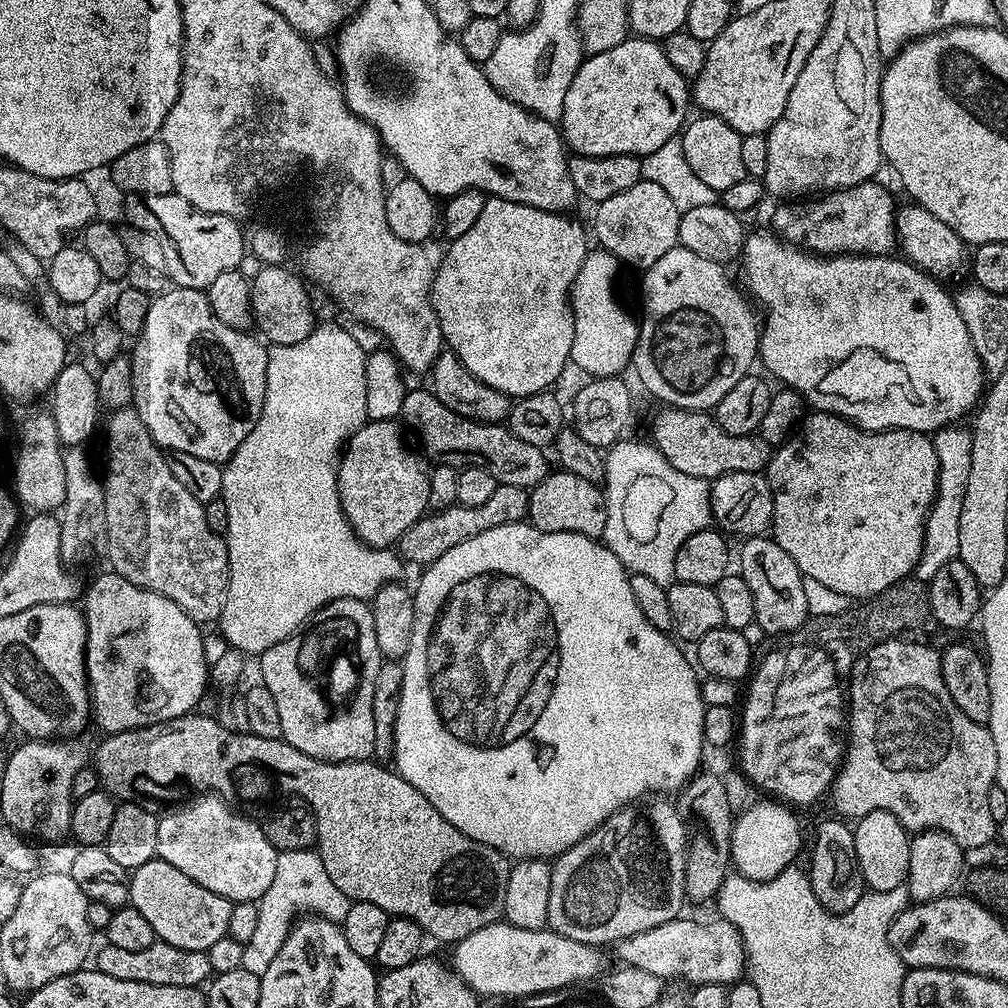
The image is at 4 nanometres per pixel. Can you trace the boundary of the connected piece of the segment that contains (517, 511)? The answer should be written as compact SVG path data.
M497 484L494 495L482 506L462 506L452 504L448 508L429 511L398 541L398 552L405 561L419 566L433 564L446 550L454 550L458 542L466 542L478 534L486 534L494 526L521 523L528 514L528 492L522 486Z

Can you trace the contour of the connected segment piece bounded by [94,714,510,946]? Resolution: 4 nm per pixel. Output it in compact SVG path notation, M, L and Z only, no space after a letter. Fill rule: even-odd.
M196 715L179 716L173 720L163 720L160 724L151 724L145 728L135 728L134 730L105 735L103 737L104 741L96 748L96 761L94 761L96 776L100 780L100 788L117 801L129 804L147 805L152 802L148 800L161 800L162 803L171 805L173 802L183 801L185 799L184 784L188 788L193 788L193 793L215 794L220 797L223 792L230 792L230 784L228 782L232 782L232 776L236 774L236 770L244 768L244 760L258 760L260 758L262 762L274 766L274 794L290 794L292 780L298 782L294 790L300 790L299 799L310 809L310 815L314 821L315 851L319 852L322 858L322 866L326 866L326 874L330 874L330 879L334 882L334 886L338 886L338 890L342 890L342 894L346 894L349 900L353 902L374 902L374 906L382 906L382 910L386 910L389 917L408 916L414 922L418 922L418 926L422 926L424 933L431 939L433 936L434 939L448 944L447 946L454 946L462 938L474 934L474 930L482 930L482 926L495 924L503 917L504 903L506 902L506 878L510 867L509 857L503 856L498 850L490 847L489 844L474 842L474 838L466 838L466 834L462 834L462 830L450 826L450 822L446 822L446 818L442 818L442 814L438 814L438 810L434 810L431 802L418 790L414 790L414 786L410 786L410 782L406 782L406 778L402 778L399 772L372 758L338 762L337 764L329 760L310 758L306 754L302 754L302 750L294 750L294 746L287 744L283 738L279 740L258 738L247 730L241 731L242 733L235 732L234 729L227 728L224 724L219 724L212 716Z

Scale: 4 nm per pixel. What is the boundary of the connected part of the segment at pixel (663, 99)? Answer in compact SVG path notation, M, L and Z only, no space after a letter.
M629 38L614 50L594 52L581 60L574 82L566 90L558 127L565 145L577 156L630 154L643 158L678 136L690 116L688 104L690 108L689 81L666 58L663 43L652 38Z

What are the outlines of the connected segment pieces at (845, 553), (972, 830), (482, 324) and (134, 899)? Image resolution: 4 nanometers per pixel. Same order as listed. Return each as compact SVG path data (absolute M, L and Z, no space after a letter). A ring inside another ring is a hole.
M813 411L803 417L798 431L773 451L766 475L774 498L770 535L778 542L778 546L782 546L782 550L786 550L786 554L790 554L790 558L794 558L794 566L798 566L804 577L814 578L814 582L822 582L822 586L827 586L829 590L838 590L838 594L846 594L849 601L863 602L882 594L900 580L909 579L915 573L916 564L922 554L924 523L928 521L928 512L936 497L938 482L938 454L932 445L931 435L905 428L890 428L886 432L865 432L840 416L834 416L830 412Z
M887 640L881 644L867 649L865 660L856 664L852 672L852 696L850 692L850 703L846 708L846 751L836 773L836 780L830 789L832 804L837 808L839 815L844 818L859 818L866 814L874 814L874 810L886 810L898 818L898 822L909 833L918 832L945 832L958 842L958 846L965 850L974 846L986 846L993 843L998 836L998 825L990 814L990 805L986 801L990 799L988 793L991 788L997 787L996 771L998 770L998 750L994 746L994 738L985 725L978 722L970 722L958 706L954 706L954 698L950 698L950 690L946 690L946 682L942 682L942 666L940 665L940 652L932 649L933 645L928 642L917 642L914 640Z
M497 196L491 197L482 206L482 214L474 222L471 230L466 230L462 238L451 241L444 252L444 257L439 257L436 264L436 277L432 279L432 305L438 314L438 322L442 326L442 334L447 351L450 351L466 366L480 382L494 390L506 393L507 396L519 398L529 396L535 392L551 389L556 379L562 374L562 368L571 361L572 347L574 346L574 314L572 313L572 284L576 281L578 270L582 270L582 262L587 258L590 245L590 236L576 220L571 220L571 215L550 210L538 210L534 206L526 206L518 202L503 200Z
M157 858L131 869L130 875L131 907L136 908L138 914L143 914L150 926L154 926L154 934L159 943L178 946L178 950L207 952L210 946L214 946L214 942L218 942L218 938L228 935L233 901L222 898L222 894L214 894L214 890L206 890L206 886L198 886L194 878L186 878L186 874L170 866L170 862Z

